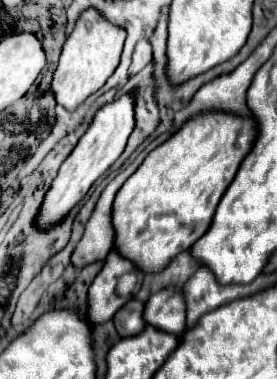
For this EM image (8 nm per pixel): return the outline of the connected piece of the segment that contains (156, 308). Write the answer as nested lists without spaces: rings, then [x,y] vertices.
[[[163,288],[153,294],[145,304],[145,322],[171,332],[181,334],[185,330],[185,298],[177,288]]]

